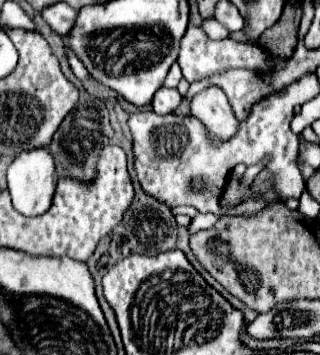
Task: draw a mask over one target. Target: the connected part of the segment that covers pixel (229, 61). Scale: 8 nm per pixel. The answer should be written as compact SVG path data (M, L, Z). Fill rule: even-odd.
M188 26L182 44L180 44L180 56L178 56L178 64L184 72L186 80L200 80L204 76L212 76L212 74L220 74L224 70L230 68L248 68L254 72L266 72L272 66L276 66L276 60L272 54L268 54L264 48L254 46L254 44L246 44L246 42L237 42L228 37L224 40L210 40L206 36L206 32L202 32L202 28L198 26Z

